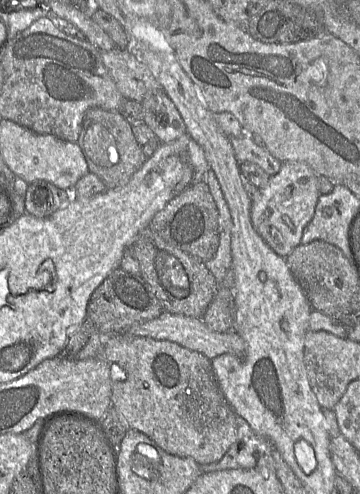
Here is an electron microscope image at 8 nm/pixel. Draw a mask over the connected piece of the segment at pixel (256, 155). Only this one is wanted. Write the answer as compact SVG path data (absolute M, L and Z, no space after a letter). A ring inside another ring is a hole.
M245 134L230 138L238 164L251 162L258 165L269 176L275 175L282 162L273 157L264 146L258 146Z

